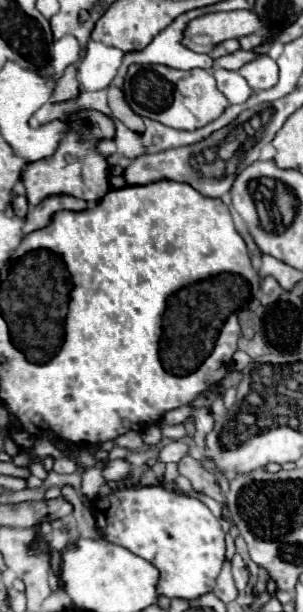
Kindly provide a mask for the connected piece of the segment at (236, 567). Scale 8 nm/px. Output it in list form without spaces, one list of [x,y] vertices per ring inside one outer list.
[[[235,554],[231,562],[233,562],[233,578],[235,578],[235,586],[237,586],[239,590],[243,590],[243,588],[247,586],[249,572],[247,572],[247,568],[245,568],[245,564],[243,564],[243,560],[241,560],[239,554]]]

